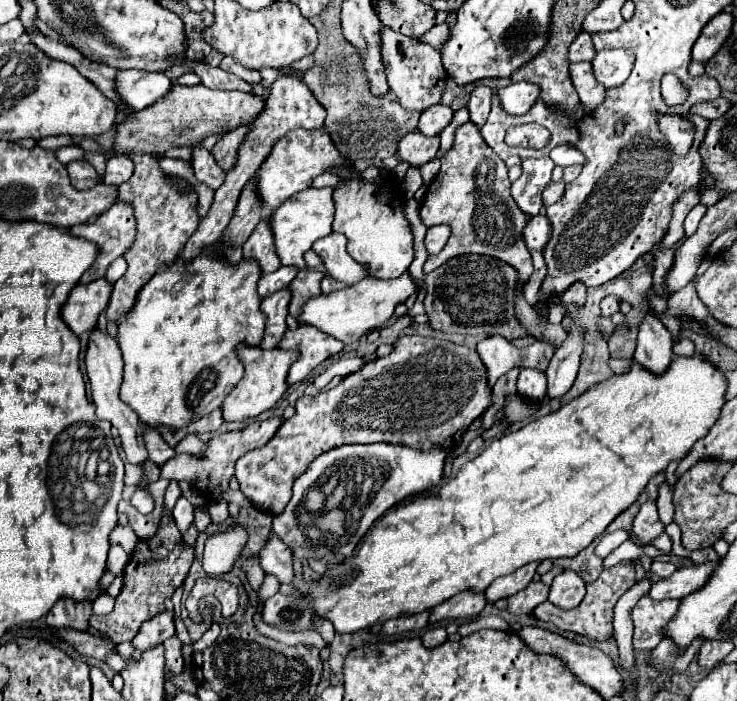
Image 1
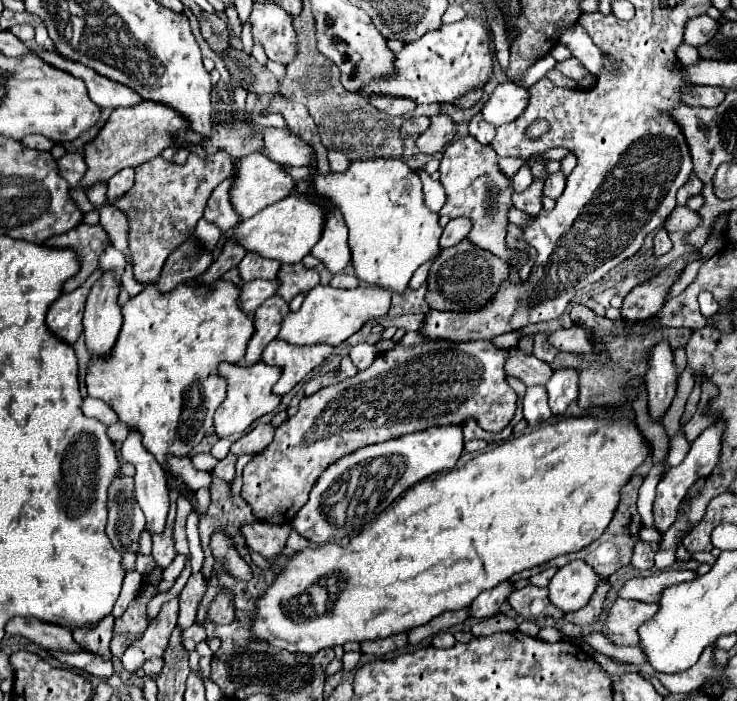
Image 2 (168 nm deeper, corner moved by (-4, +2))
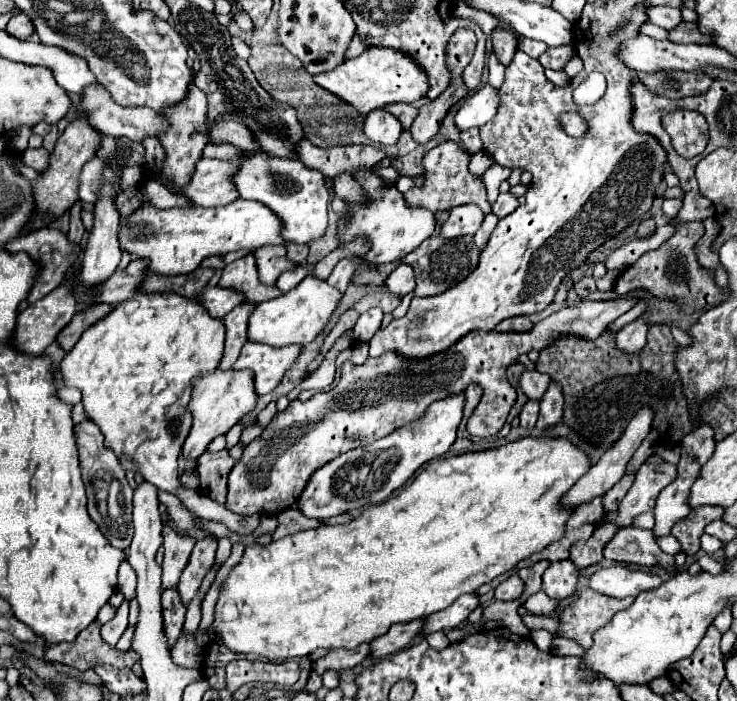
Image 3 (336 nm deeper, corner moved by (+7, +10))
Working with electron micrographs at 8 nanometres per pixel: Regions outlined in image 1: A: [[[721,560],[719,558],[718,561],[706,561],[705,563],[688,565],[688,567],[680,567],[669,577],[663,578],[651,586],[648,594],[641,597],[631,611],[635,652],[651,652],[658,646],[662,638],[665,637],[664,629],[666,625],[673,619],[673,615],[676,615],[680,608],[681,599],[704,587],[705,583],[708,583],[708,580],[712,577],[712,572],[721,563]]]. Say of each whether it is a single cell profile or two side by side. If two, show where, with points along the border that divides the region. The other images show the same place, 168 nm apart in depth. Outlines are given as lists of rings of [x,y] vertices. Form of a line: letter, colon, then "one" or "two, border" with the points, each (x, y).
A: two, border (647, 595), (655, 600), (668, 598), (678, 598), (680, 600)

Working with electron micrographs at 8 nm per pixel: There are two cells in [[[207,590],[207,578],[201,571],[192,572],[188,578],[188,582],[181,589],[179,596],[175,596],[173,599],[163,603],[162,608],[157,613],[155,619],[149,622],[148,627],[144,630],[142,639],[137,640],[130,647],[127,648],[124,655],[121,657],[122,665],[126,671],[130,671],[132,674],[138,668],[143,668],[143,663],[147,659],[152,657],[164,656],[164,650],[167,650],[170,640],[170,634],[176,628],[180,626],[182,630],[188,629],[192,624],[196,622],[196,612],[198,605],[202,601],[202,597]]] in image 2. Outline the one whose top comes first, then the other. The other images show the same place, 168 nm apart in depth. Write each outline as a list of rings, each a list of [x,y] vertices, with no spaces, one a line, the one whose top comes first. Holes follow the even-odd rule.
[[[201,571],[192,572],[179,594],[179,617],[177,626],[188,629],[196,622],[196,612],[207,590],[207,578]]]
[[[179,596],[163,603],[155,619],[149,622],[142,639],[127,648],[121,657],[122,665],[132,674],[152,657],[164,656],[170,640],[170,634],[176,628],[179,617]]]

